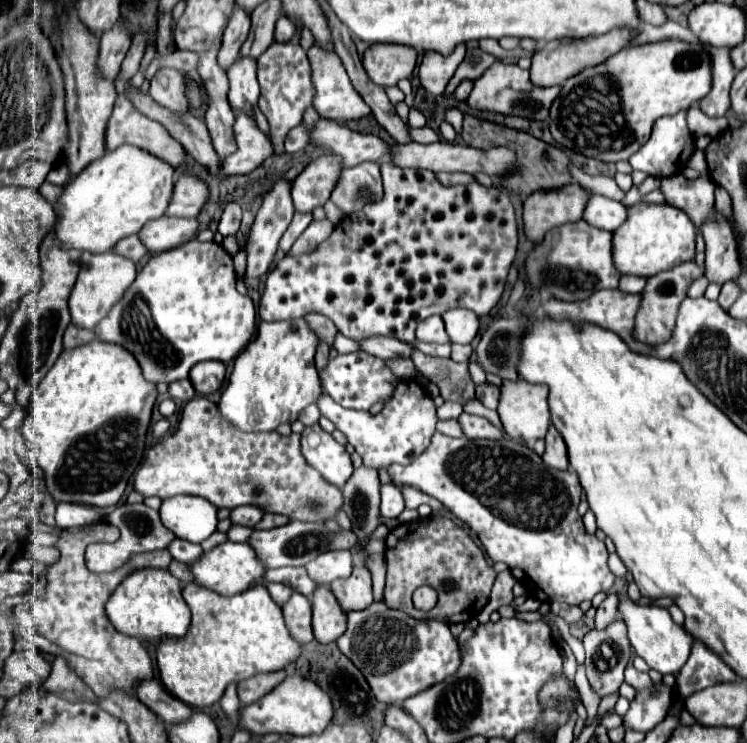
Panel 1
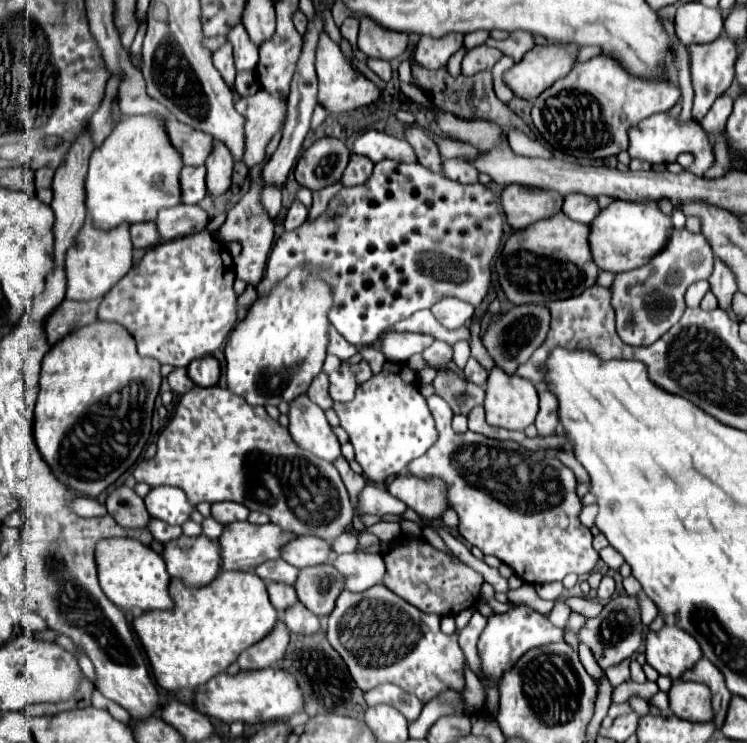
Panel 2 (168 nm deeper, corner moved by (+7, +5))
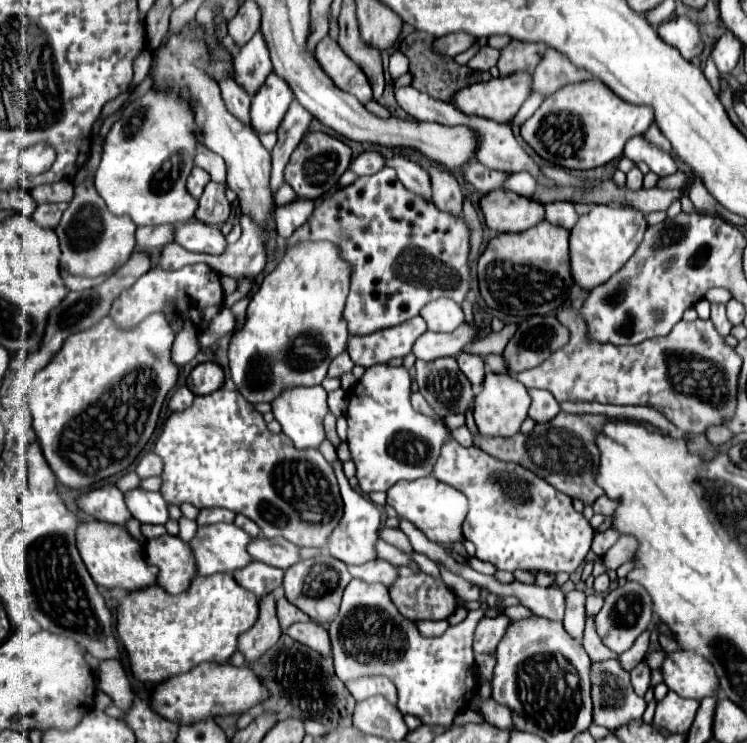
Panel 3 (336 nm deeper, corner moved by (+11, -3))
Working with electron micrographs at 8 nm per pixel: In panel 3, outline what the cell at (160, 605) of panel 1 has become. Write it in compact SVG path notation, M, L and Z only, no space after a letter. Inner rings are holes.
M98 520L82 522L76 528L76 546L94 582L108 590L112 590L114 586L122 586L126 592L132 592L156 582L156 574L158 574L156 566L146 564L140 544L128 534L124 526L118 526L118 524L114 526Z

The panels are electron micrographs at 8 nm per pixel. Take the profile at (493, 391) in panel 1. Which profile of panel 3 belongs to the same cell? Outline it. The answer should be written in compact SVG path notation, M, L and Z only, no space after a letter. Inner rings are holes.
M462 352L458 358L458 366L460 370L468 376L468 380L472 382L474 388L478 388L484 380L484 358L478 354L470 354L470 352Z

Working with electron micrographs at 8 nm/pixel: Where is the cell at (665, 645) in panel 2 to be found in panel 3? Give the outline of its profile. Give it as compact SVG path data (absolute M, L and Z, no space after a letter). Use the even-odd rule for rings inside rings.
M680 650L668 654L662 664L662 672L668 688L682 698L702 700L704 696L718 694L720 682L716 670L704 656L696 652Z

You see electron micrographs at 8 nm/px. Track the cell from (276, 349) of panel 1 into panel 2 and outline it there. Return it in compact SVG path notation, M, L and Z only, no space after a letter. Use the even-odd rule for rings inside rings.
M294 268L270 296L256 300L246 318L230 332L224 348L228 390L252 406L266 406L268 400L272 400L272 406L278 406L306 394L326 358L330 306L330 286L316 274Z

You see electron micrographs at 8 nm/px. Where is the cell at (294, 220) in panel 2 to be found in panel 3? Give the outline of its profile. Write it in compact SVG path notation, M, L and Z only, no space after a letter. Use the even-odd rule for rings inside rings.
M296 198L290 204L278 206L276 208L276 224L278 224L278 234L286 240L288 236L292 236L292 232L296 228L300 228L312 214L314 210L314 202L312 200L304 200L304 198Z

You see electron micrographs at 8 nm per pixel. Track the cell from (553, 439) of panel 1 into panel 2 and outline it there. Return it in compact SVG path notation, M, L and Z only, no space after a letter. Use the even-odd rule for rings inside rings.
M540 390L540 412L536 416L538 436L554 436L558 432L558 402L552 392Z

